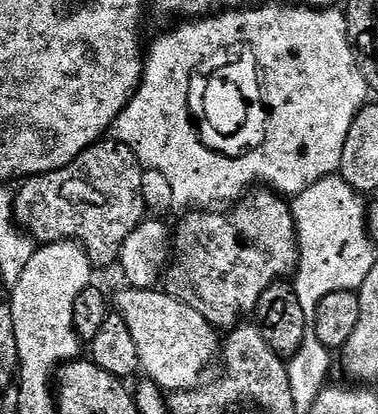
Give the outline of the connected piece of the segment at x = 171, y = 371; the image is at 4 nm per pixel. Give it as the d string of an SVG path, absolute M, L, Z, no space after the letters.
M123 288L113 298L114 309L125 320L137 344L137 356L142 373L150 381L156 382L164 392L193 390L200 385L203 373L211 361L216 361L221 350L221 338L216 327L212 326L201 312L193 312L189 304L181 304L162 289L136 290Z

